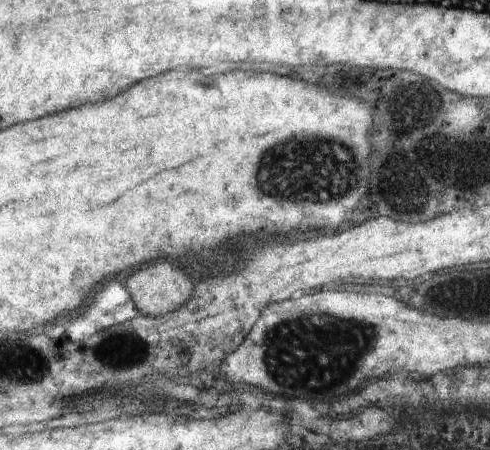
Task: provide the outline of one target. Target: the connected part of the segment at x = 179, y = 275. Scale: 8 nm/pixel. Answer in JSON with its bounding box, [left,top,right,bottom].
[125,258,192,317]

